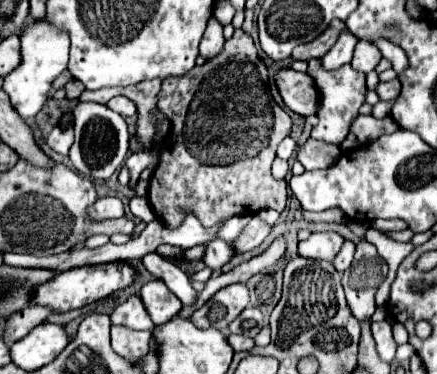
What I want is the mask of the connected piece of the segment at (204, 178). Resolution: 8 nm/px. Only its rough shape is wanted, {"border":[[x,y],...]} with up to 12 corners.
{"border":[[254,40],[162,82],[166,226],[286,206],[290,116]]}

